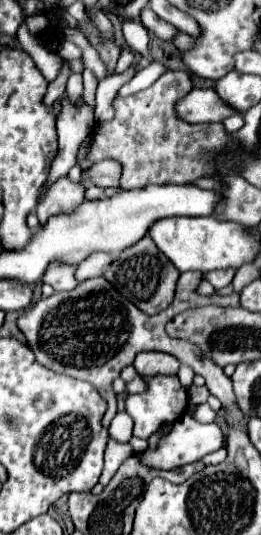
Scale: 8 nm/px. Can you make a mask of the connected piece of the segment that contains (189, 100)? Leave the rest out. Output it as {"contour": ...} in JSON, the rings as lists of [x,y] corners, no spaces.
{"contour":[[[192,89],[178,101],[178,113],[188,123],[216,123],[234,115],[236,109],[224,103],[214,89]]]}

